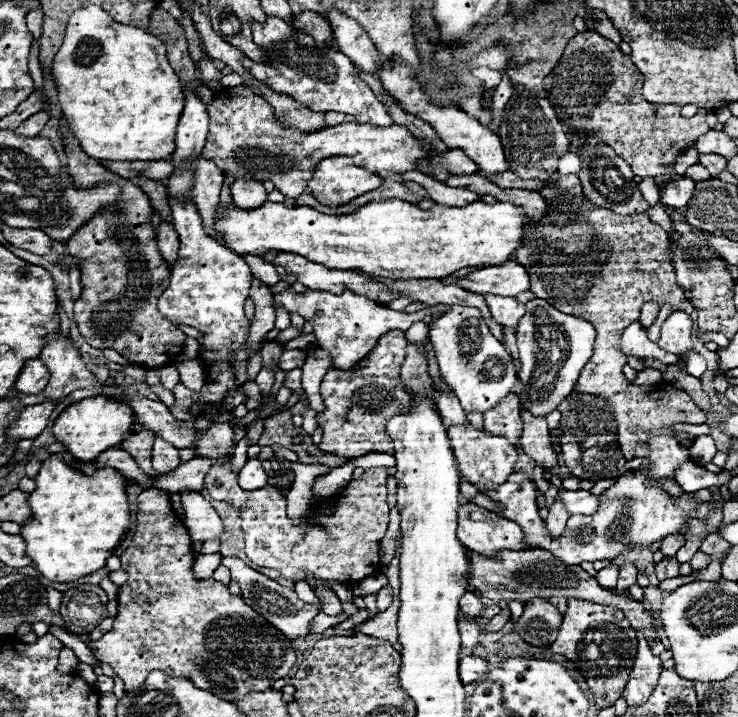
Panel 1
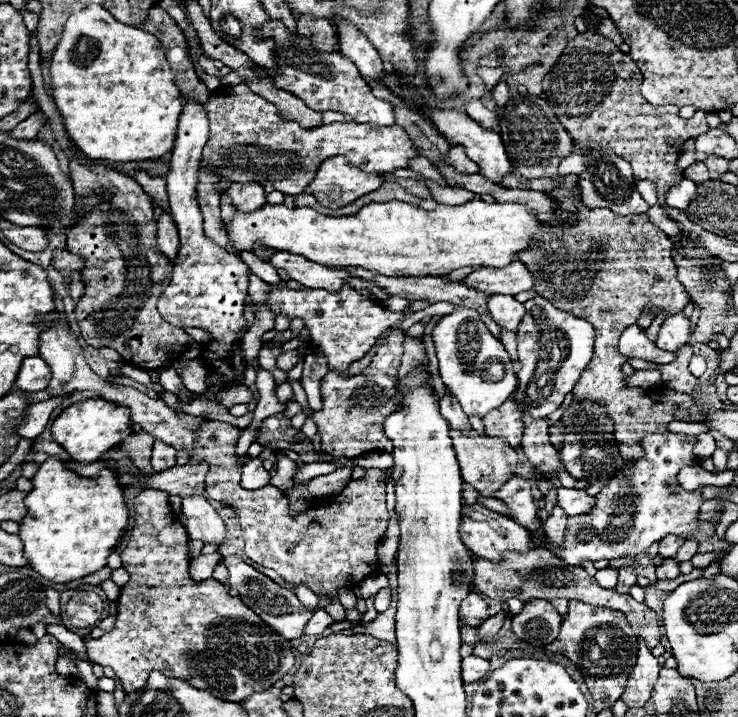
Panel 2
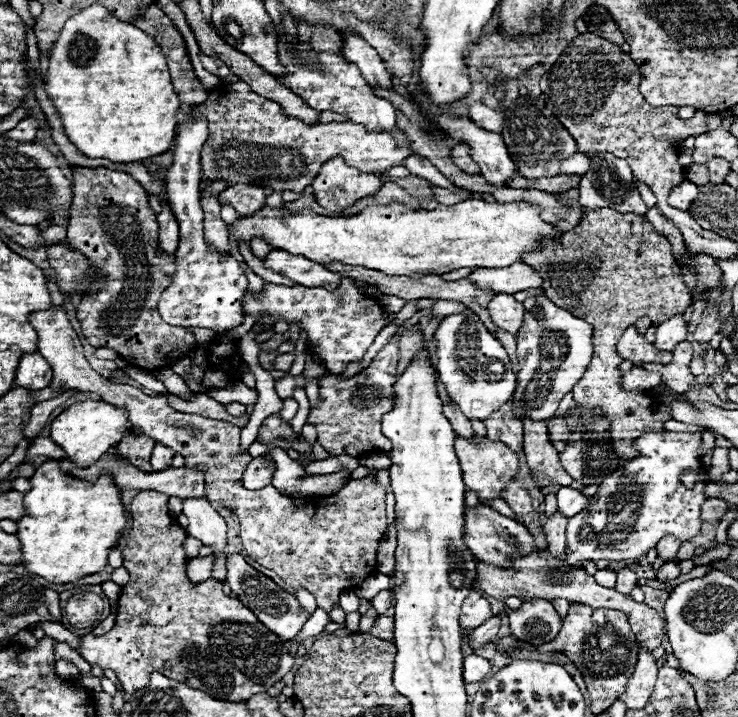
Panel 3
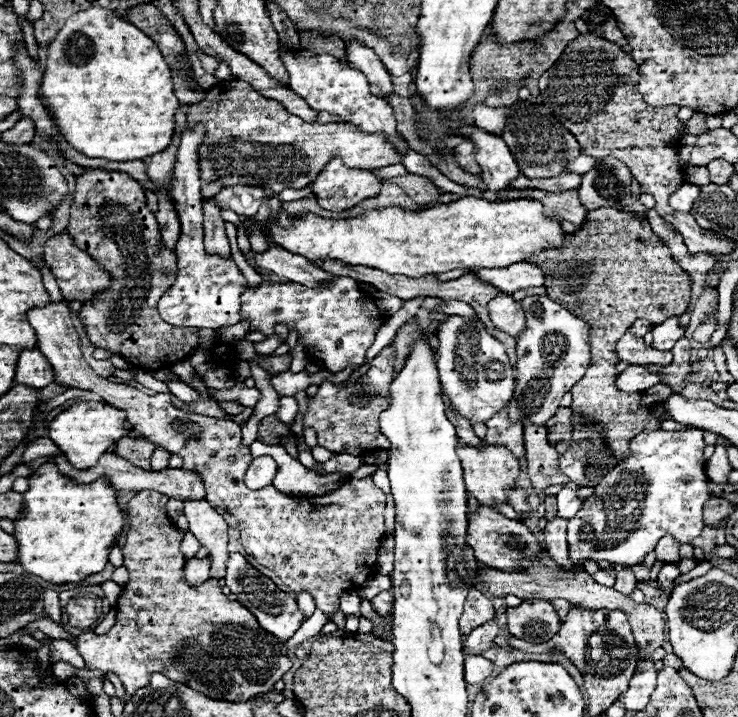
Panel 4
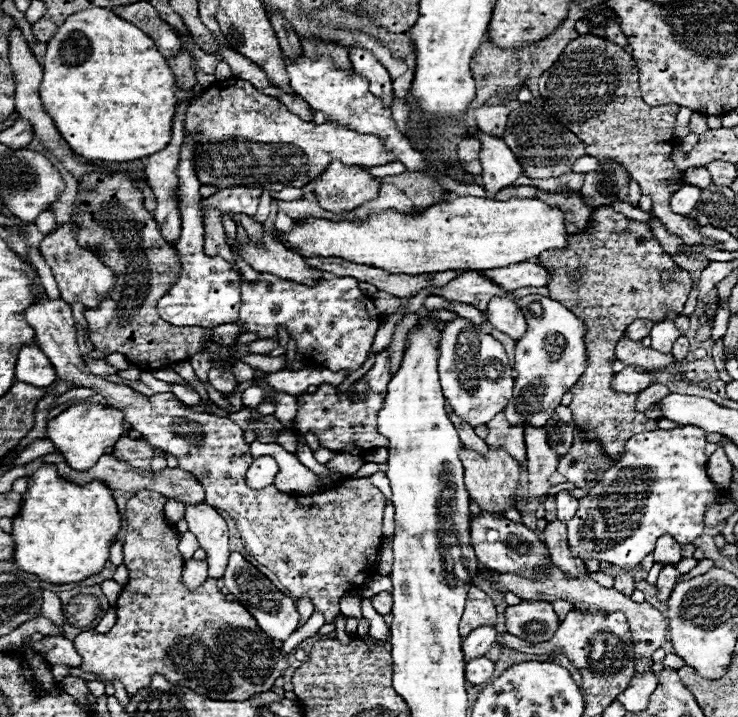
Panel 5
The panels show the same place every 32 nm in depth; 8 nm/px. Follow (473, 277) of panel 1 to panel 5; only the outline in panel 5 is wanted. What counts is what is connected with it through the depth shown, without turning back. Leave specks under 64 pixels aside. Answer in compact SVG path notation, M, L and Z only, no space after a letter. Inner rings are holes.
M520 262L504 268L494 268L494 270L484 270L484 276L494 280L498 286L502 286L508 292L514 292L516 288L526 288L526 286L546 286L550 280L550 272L542 264L534 262Z

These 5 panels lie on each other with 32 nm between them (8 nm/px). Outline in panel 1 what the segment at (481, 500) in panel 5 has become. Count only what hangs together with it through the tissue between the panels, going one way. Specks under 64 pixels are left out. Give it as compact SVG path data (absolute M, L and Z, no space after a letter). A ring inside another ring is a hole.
M450 426L448 436L452 440L454 456L458 460L458 468L462 476L478 488L478 492L486 494L492 488L498 488L508 480L512 472L516 472L516 448L504 436L492 436L486 430L476 430L474 426Z

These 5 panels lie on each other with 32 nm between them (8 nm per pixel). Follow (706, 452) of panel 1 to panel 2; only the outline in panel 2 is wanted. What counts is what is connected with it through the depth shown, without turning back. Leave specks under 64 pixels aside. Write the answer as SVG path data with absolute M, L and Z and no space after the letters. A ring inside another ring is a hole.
M704 432L704 434L698 434L698 444L694 448L694 454L704 460L704 458L710 458L712 452L716 450L716 444L714 444L714 438L710 432Z

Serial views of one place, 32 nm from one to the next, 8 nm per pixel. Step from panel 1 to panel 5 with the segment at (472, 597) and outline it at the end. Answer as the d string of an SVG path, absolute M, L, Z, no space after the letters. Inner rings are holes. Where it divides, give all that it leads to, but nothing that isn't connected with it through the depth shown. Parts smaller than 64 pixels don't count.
M472 586L466 598L466 610L460 622L460 636L466 638L474 628L488 626L488 624L496 624L494 600L478 586Z

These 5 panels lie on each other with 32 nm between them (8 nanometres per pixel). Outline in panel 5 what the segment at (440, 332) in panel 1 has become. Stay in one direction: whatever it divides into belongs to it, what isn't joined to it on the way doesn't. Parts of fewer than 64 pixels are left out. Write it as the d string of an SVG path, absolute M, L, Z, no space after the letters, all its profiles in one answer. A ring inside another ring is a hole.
M456 318L442 328L438 372L448 406L470 426L488 424L488 420L500 414L512 398L514 376L502 344L486 334L482 326L472 324L464 318Z

